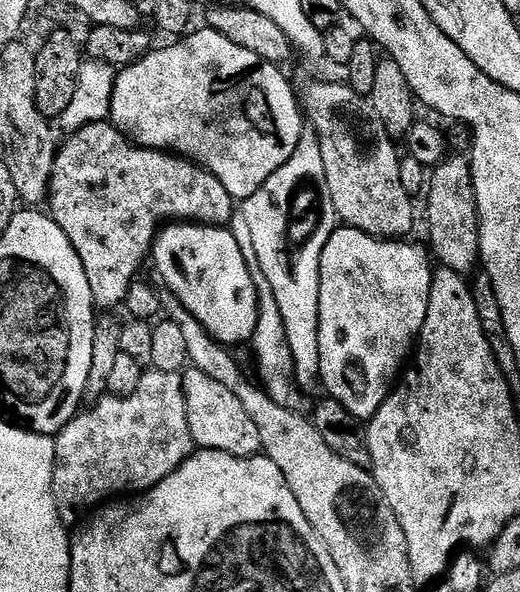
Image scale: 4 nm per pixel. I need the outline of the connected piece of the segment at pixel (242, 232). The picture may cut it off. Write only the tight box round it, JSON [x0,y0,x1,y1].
[229,207,305,412]

